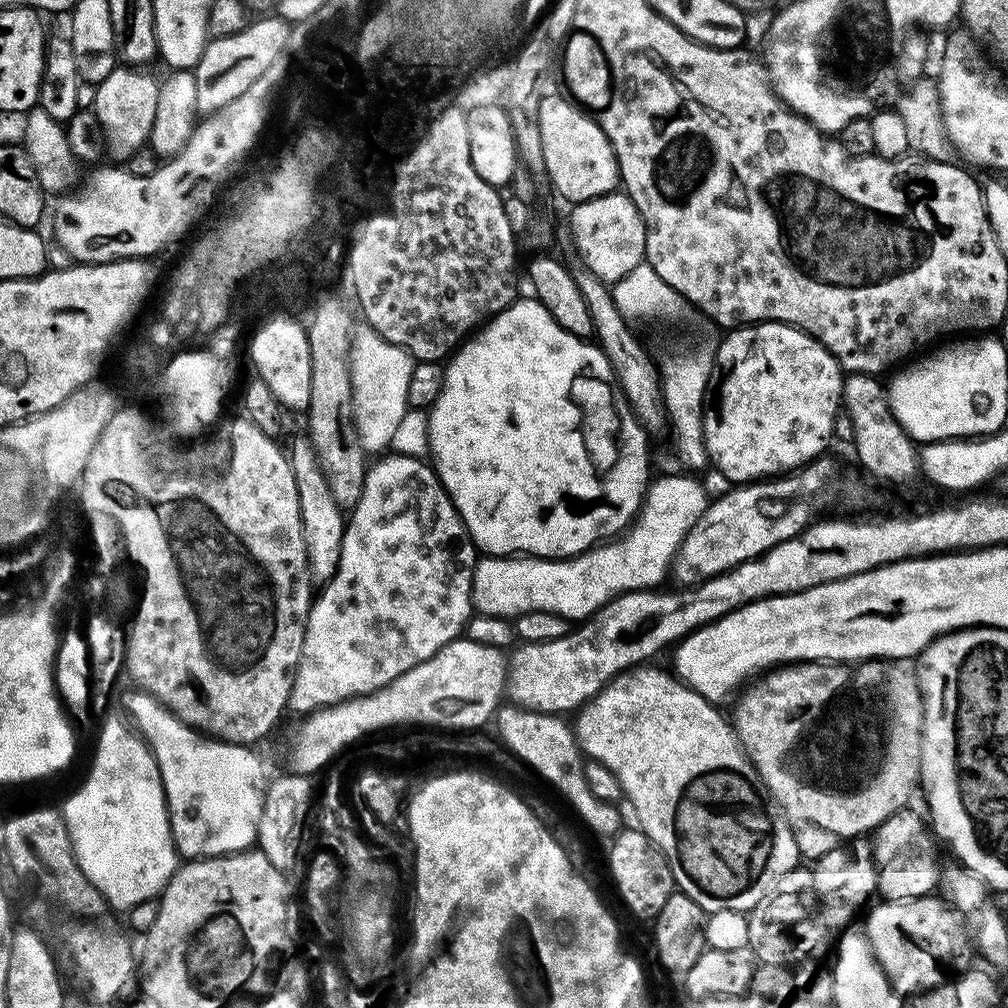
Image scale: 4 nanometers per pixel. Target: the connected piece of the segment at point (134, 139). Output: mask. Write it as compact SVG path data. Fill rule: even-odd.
M117 66L96 85L93 112L102 124L105 147L120 162L127 161L149 141L160 85L148 70L136 66Z

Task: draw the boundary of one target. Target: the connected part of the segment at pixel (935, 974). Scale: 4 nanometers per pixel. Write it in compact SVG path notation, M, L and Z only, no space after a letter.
M939 895L879 903L867 909L868 917L862 931L874 958L901 997L912 998L930 992L945 983L953 973L963 974L973 967L974 949L964 922Z

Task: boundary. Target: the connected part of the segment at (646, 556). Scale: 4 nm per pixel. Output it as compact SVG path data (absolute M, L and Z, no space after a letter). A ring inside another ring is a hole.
M692 474L657 475L649 483L644 501L640 505L630 527L623 534L601 542L579 556L571 558L505 558L488 556L476 561L472 575L472 603L477 613L501 618L515 618L527 612L544 611L565 616L569 622L583 622L593 616L599 608L608 604L615 596L624 592L652 590L660 579L669 573L672 559L676 555L684 536L707 507L710 496Z

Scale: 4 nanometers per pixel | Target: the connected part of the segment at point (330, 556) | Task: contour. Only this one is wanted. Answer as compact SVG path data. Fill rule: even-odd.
M300 434L300 437L293 442L292 449L290 447L287 449L286 455L288 461L292 463L294 482L298 488L298 510L304 531L308 574L313 585L323 586L334 576L340 561L346 516L330 494L330 486L322 474L316 451L308 441L307 435Z

